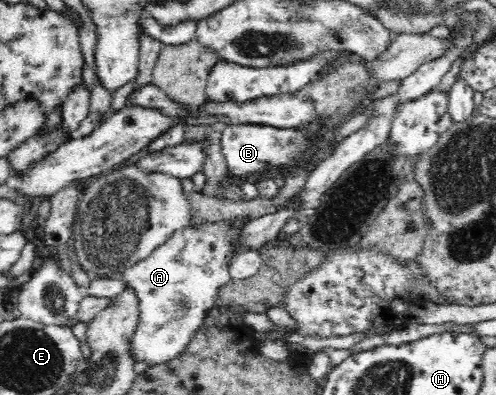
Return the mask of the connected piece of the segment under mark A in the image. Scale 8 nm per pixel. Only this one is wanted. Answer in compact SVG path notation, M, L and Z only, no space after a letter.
M238 218L232 225L228 221L214 221L214 223L200 223L186 225L184 229L176 231L166 243L158 246L146 259L138 260L130 267L122 268L121 277L128 282L139 299L140 323L136 335L132 339L132 354L135 362L143 361L150 367L166 363L180 355L188 347L194 332L209 319L212 309L217 303L220 287L231 280L229 261L238 253L233 253L231 241L237 238L243 223Z

